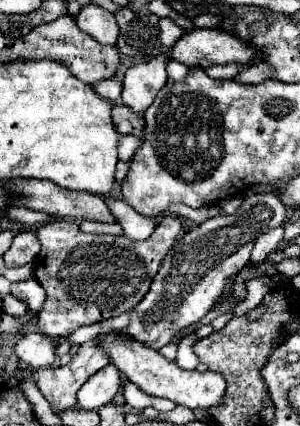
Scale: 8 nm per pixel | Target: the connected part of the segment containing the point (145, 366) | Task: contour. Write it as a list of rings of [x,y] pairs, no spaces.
[[[112,343],[108,347],[108,355],[112,355],[112,363],[144,393],[152,397],[164,397],[170,399],[178,405],[184,405],[188,409],[210,409],[216,405],[222,405],[224,391],[226,391],[226,381],[220,373],[210,373],[210,371],[186,371],[180,369],[174,361],[168,361],[162,357],[158,351],[152,351],[148,347],[140,347],[140,343]]]

